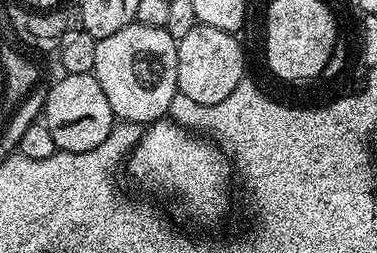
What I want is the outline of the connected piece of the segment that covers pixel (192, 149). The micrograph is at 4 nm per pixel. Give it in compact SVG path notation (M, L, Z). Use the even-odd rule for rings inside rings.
M162 120L146 125L141 139L129 151L127 170L137 186L143 186L166 198L169 202L178 202L181 210L189 218L199 222L217 222L229 210L229 184L233 181L231 159L216 142L180 126L172 120Z

